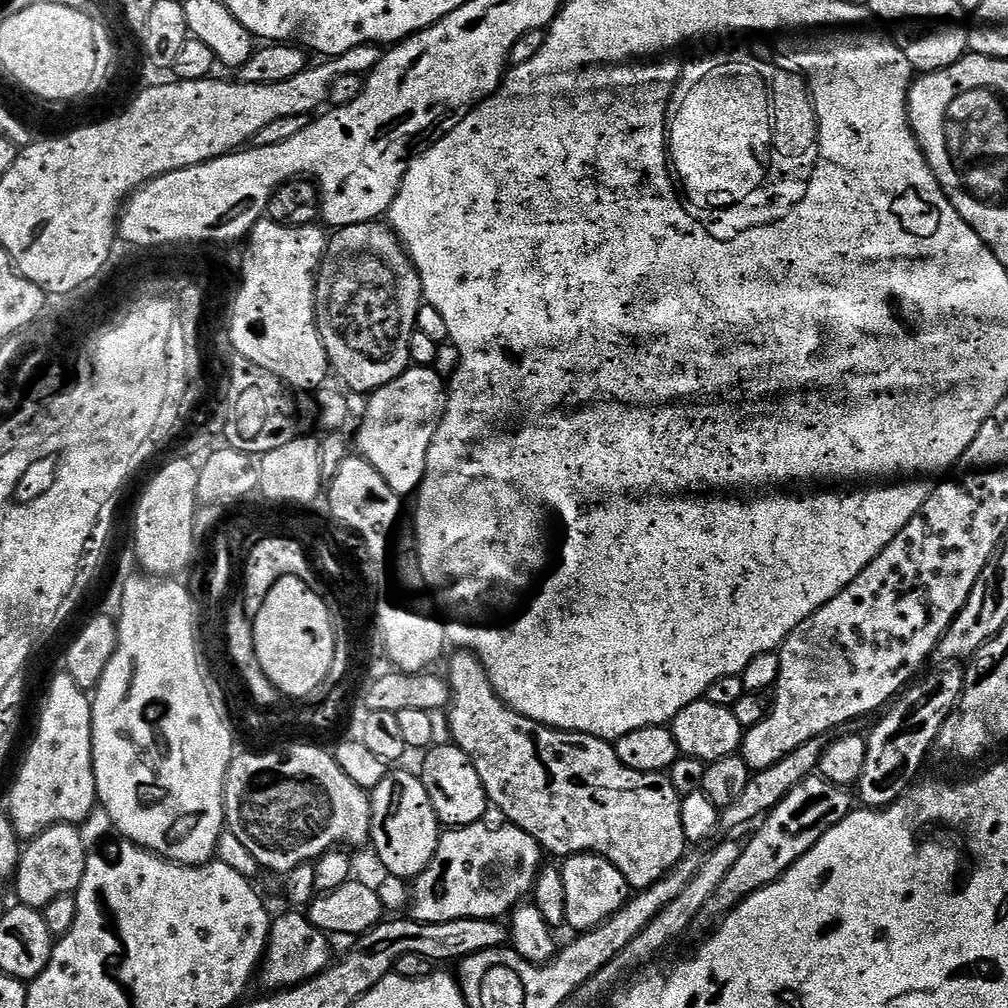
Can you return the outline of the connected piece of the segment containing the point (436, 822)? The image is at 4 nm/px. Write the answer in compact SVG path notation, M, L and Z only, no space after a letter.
M415 771L385 775L378 787L371 789L372 834L370 848L376 851L387 875L400 876L405 882L420 876L430 866L442 835L440 819L430 806L430 794Z

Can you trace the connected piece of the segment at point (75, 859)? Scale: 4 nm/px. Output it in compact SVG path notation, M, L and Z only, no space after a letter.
M55 824L23 845L14 889L25 908L42 910L56 898L76 893L86 870L90 849L82 846L80 829L74 824Z

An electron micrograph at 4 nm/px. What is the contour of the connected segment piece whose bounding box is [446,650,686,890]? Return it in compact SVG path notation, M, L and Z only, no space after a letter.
M462 650L456 654L456 657L448 664L446 679L448 681L448 689L451 692L451 699L448 701L446 709L448 732L452 735L449 736L451 743L462 749L472 760L474 770L478 770L478 778L482 778L482 786L488 795L489 805L493 809L497 808L504 815L503 819L507 823L515 824L517 828L521 828L523 832L533 836L540 843L540 847L545 853L553 852L554 855L560 856L559 858L581 854L601 856L609 860L618 869L622 874L622 878L626 878L629 889L632 890L645 890L654 886L654 882L663 879L672 868L676 867L677 862L686 855L686 841L682 834L682 814L680 813L682 798L677 795L674 786L668 781L665 773L639 772L638 770L630 770L626 766L622 766L622 762L618 762L618 754L615 747L607 740L599 740L593 736L578 734L577 732L558 732L554 728L529 726L530 721L526 717L519 716L512 708L501 702L496 691L490 686L488 675L484 667L481 666L480 660L471 653Z

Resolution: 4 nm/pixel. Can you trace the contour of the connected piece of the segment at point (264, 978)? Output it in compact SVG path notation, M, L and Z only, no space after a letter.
M300 910L285 911L285 916L280 916L271 921L268 929L268 947L264 949L264 958L258 965L258 980L265 984L268 990L285 990L297 988L300 984L313 980L315 976L321 976L333 963L332 948L329 937L315 928L310 923L307 915Z

